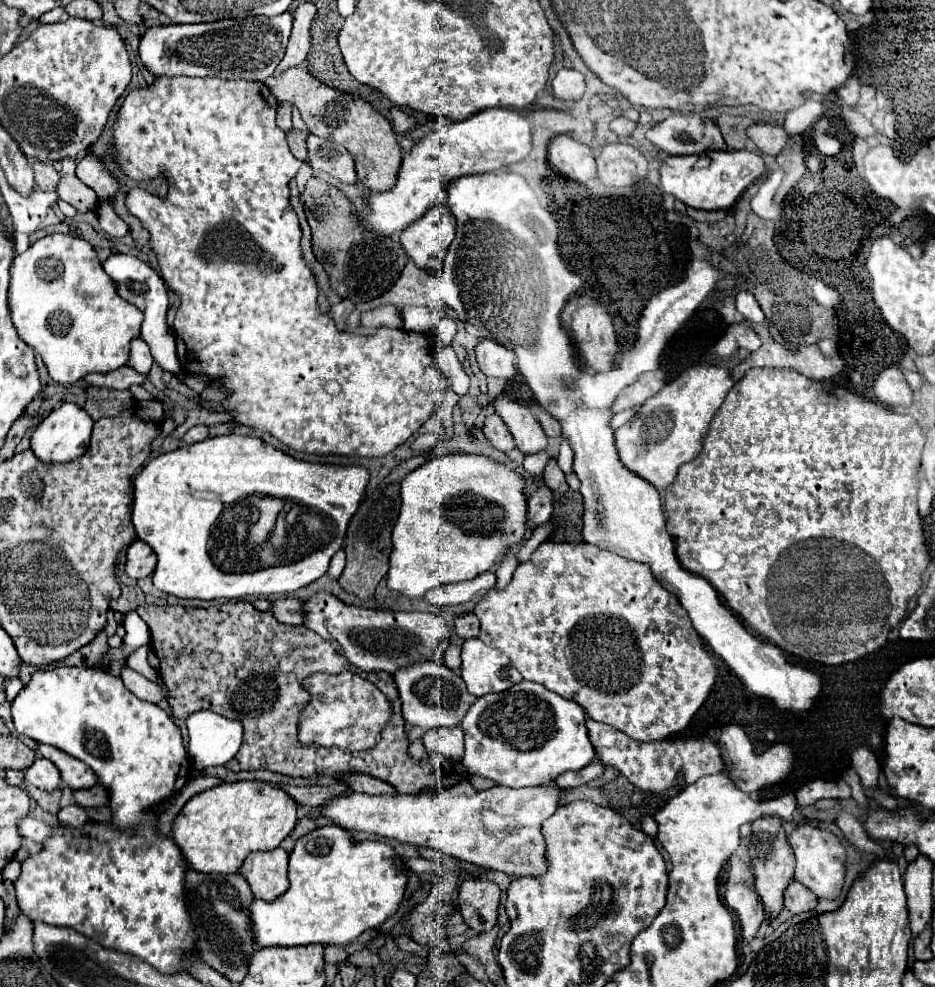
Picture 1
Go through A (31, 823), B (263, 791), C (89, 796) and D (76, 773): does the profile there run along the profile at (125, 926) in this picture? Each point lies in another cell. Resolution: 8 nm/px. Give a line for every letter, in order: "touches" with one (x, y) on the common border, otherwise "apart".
A: touches (50, 835)
B: touches (179, 851)
C: touches (108, 792)
D: touches (73, 757)

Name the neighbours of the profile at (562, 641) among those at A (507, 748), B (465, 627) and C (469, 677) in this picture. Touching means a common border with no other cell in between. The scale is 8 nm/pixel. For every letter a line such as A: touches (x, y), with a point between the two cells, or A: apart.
A: touches (549, 689)
B: touches (479, 622)
C: touches (504, 654)

